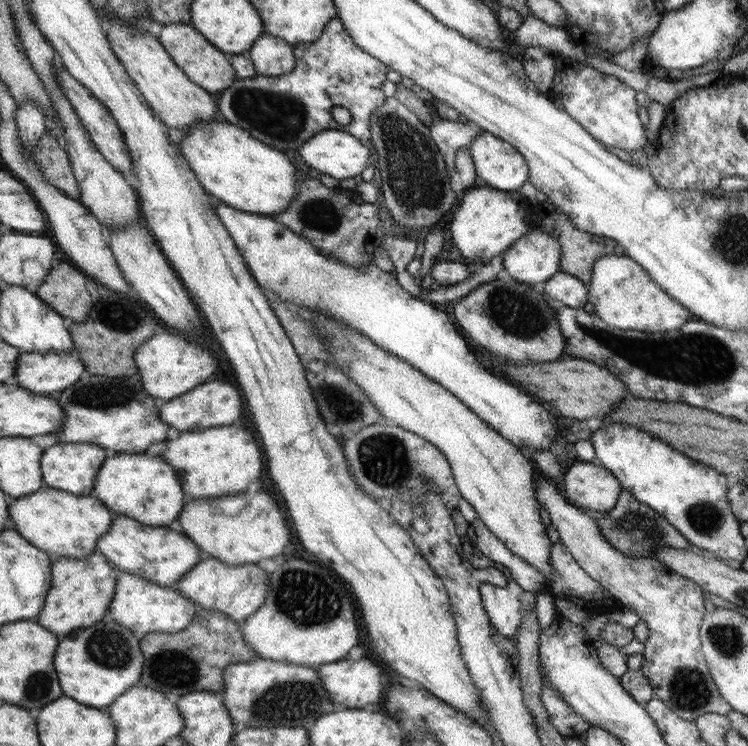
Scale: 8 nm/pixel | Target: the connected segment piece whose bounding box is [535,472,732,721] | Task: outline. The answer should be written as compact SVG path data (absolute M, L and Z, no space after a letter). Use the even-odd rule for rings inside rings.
M542 472L536 477L535 497L544 510L548 510L550 520L559 534L559 541L567 545L568 552L575 560L595 578L612 596L638 614L646 626L648 626L648 640L644 642L642 652L643 663L640 672L648 678L652 686L654 696L663 700L671 706L684 720L695 721L705 712L720 713L726 716L732 710L731 704L719 693L715 681L712 679L710 666L702 652L702 638L699 636L700 628L703 625L703 618L706 616L703 588L696 584L696 581L682 576L680 573L673 573L667 566L654 557L634 558L624 556L615 545L606 539L603 532L600 532L599 524L587 514L562 498L555 481Z

